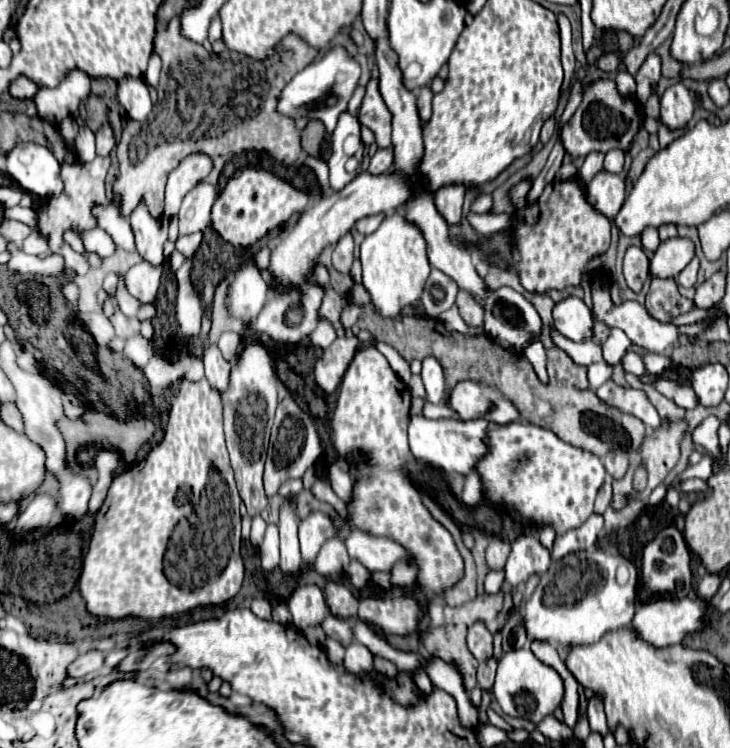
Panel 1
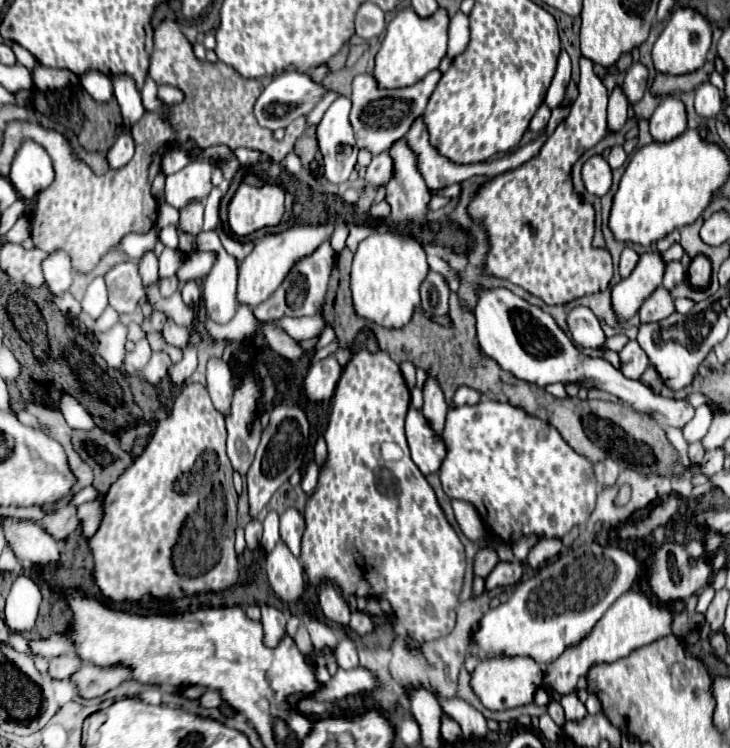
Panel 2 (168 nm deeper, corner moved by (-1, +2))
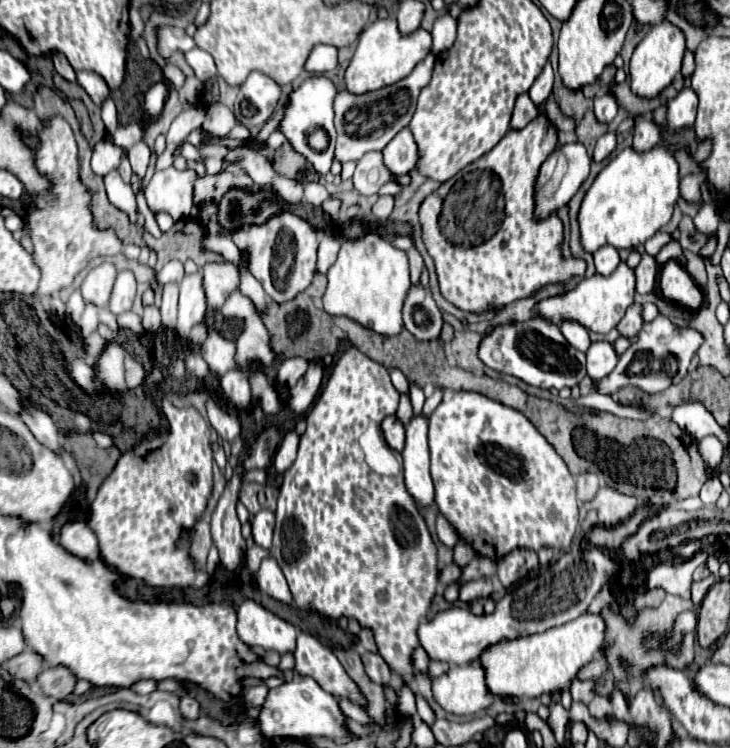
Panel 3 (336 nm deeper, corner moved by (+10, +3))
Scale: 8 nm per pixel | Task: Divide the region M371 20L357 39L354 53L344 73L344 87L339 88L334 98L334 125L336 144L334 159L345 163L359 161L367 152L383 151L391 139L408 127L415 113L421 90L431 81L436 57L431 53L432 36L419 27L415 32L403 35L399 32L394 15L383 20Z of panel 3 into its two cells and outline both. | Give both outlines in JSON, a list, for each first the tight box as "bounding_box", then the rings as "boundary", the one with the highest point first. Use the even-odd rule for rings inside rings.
[{"bounding_box":[344,15,432,95],"boundary":[[[394,15],[383,20],[371,20],[357,39],[354,53],[344,73],[344,87],[347,92],[361,95],[385,88],[403,80],[412,72],[418,62],[431,53],[432,36],[419,27],[415,32],[403,35],[399,32]]]},{"bounding_box":[333,54,435,163],"boundary":[[[427,54],[417,63],[409,76],[374,92],[356,95],[339,88],[333,105],[336,128],[334,159],[341,163],[350,161],[357,163],[367,152],[383,151],[399,131],[408,127],[415,113],[419,94],[431,81],[435,60],[434,54]]]}]

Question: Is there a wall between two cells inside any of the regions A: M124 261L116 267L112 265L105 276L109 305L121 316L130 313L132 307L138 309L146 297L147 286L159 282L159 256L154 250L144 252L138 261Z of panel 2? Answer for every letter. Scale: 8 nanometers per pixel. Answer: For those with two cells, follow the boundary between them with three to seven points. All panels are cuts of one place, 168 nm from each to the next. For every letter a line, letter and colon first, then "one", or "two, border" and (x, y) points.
A: two, border (138, 261), (140, 279), (146, 286)

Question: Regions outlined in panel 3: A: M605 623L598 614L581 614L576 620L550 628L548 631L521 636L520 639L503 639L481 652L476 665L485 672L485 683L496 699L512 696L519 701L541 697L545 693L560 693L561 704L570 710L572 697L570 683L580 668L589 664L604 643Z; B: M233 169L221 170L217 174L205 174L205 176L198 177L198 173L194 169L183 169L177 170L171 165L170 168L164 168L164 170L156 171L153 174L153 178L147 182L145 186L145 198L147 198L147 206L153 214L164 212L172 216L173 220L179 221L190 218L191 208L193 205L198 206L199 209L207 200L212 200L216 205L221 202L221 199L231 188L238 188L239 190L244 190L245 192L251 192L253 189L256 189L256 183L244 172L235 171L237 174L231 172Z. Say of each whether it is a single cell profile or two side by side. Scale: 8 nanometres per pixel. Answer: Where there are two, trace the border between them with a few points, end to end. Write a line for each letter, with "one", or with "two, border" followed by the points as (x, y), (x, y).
A: one
B: two, border (198, 177), (192, 183), (192, 202), (194, 204)

